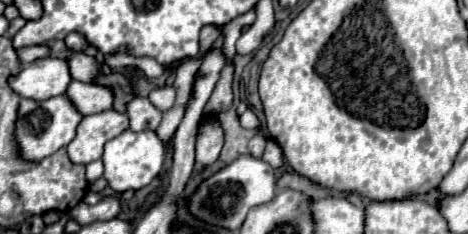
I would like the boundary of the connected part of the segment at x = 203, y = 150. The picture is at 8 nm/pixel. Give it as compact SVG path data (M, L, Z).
M207 120L199 128L197 138L197 164L209 166L217 160L223 146L223 130L217 120Z

